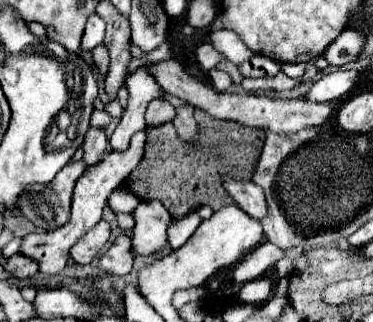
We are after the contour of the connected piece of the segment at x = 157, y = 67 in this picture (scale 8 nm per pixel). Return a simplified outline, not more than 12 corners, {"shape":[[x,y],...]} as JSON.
{"shape":[[174,58],[146,66],[158,86],[244,126],[298,132],[324,124],[338,102],[220,94]]}

